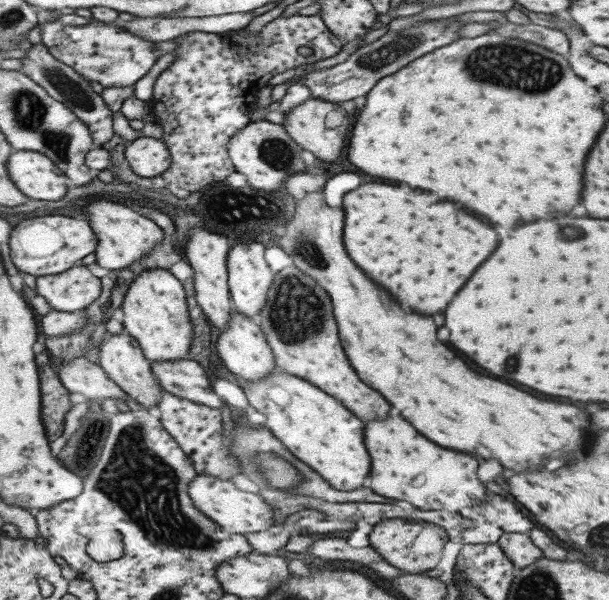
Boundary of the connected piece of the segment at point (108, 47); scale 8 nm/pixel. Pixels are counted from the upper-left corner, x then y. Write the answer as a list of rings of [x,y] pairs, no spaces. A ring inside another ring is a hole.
[[[59,20],[39,24],[41,41],[50,48],[52,54],[63,63],[77,70],[89,81],[97,81],[104,87],[129,87],[147,77],[161,53],[153,50],[150,39],[143,39],[134,33],[119,27],[118,24],[99,22],[89,25],[68,26]]]

